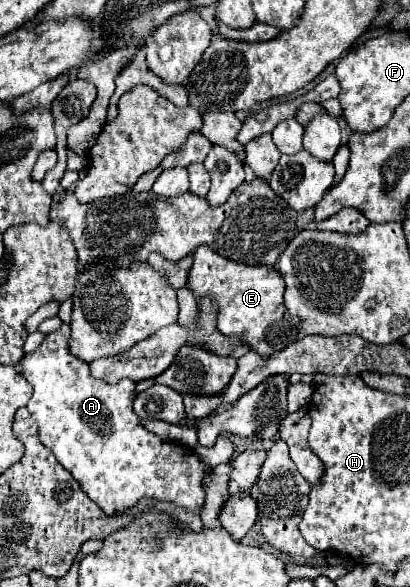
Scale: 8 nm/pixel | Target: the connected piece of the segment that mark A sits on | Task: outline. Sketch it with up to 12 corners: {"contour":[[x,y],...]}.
{"contour":[[70,354],[20,362],[40,442],[106,514],[144,496],[200,514],[212,468]]}

